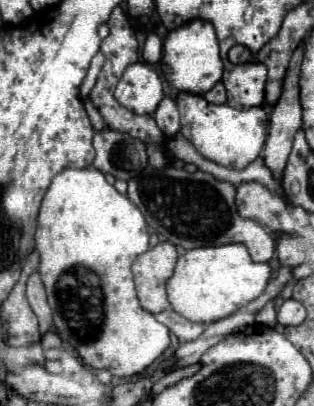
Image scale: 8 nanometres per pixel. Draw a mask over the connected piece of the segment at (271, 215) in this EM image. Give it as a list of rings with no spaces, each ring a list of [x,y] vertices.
[[[242,183],[236,195],[236,207],[242,217],[256,219],[272,233],[292,233],[296,223],[284,199],[260,183]]]

